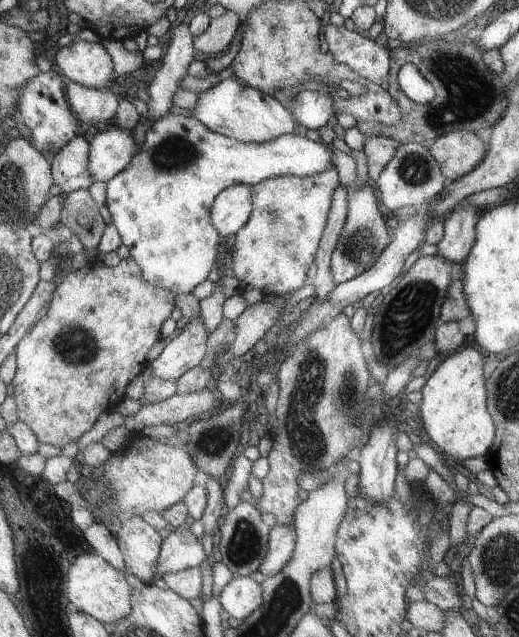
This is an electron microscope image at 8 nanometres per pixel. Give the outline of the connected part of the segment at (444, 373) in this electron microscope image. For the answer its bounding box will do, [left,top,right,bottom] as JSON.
[419,348,495,462]

